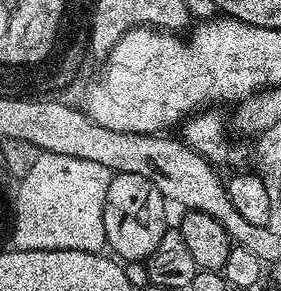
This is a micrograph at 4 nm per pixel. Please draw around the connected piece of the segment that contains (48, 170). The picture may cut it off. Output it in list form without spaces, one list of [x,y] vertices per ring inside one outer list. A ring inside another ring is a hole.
[[[44,152],[27,173],[28,179],[20,191],[19,225],[16,239],[29,248],[47,248],[48,251],[86,251],[104,253],[108,240],[104,226],[106,191],[114,174],[102,163],[90,163],[90,159],[74,159],[70,155],[54,155]]]

